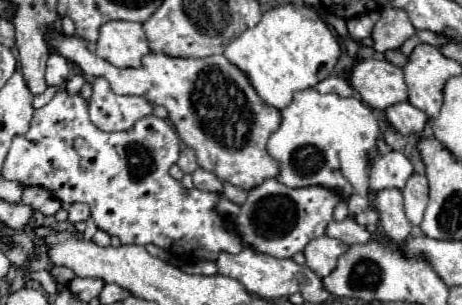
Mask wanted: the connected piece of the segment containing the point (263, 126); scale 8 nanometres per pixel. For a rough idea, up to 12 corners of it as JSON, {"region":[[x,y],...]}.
{"region":[[48,42],[116,94],[164,106],[182,172],[252,190],[276,176],[280,110],[222,54],[116,68]]}

